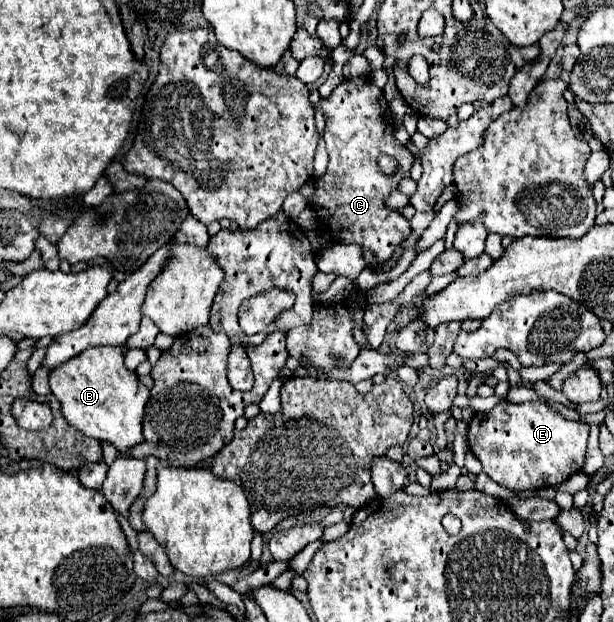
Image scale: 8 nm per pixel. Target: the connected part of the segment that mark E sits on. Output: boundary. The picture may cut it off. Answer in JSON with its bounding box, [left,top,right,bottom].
[469,400,589,492]

